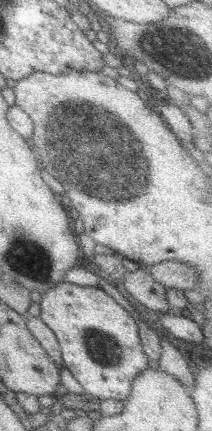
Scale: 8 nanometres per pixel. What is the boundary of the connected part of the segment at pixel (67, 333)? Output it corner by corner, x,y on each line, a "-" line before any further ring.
64,279
41,295
38,318
51,329
59,344
63,368
81,384
83,393
99,400
125,400
131,381
147,368
137,324
100,287
81,287

